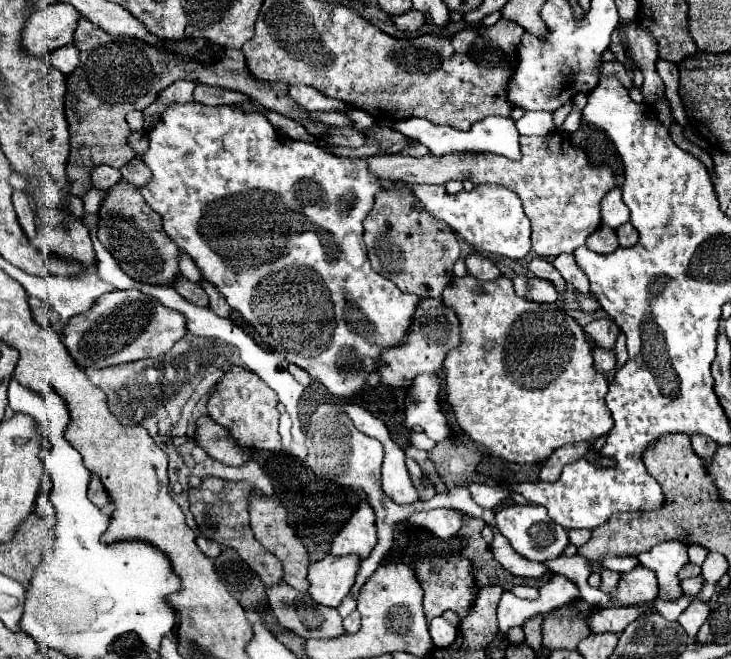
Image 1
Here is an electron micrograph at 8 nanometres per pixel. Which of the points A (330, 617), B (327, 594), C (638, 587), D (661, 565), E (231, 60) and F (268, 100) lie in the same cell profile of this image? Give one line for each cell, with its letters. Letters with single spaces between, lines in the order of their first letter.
A
B
C
D
E F

